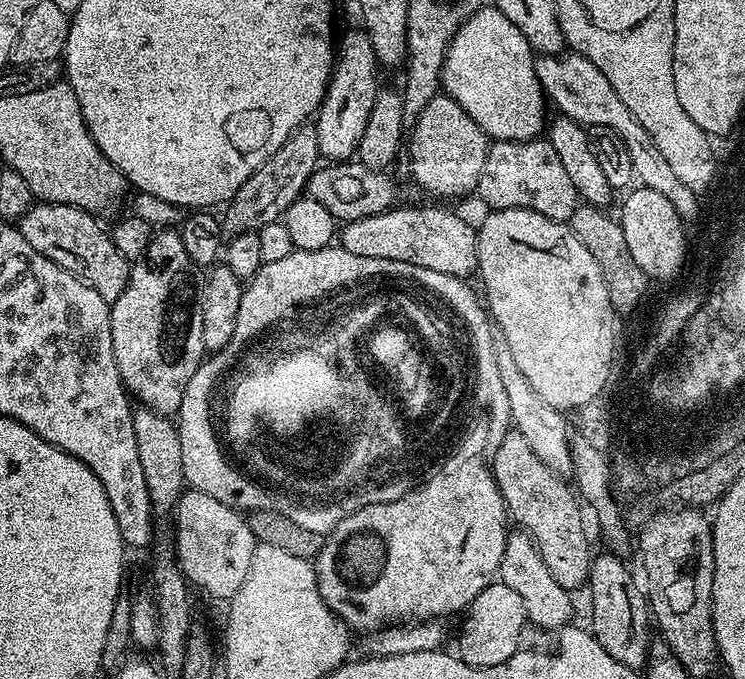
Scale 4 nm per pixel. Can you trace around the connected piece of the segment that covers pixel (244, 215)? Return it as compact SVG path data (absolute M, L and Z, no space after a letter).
M300 125L292 132L290 138L238 188L234 198L227 203L225 207L227 210L220 218L221 241L227 244L238 234L259 231L266 225L279 221L285 210L305 191L309 178L318 167L319 160L315 125Z

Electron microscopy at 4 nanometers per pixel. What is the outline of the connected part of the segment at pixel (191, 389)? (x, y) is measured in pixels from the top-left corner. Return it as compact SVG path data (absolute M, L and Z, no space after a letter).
M284 258L279 259L278 262L261 263L258 271L244 284L242 306L238 306L238 326L234 326L234 334L230 338L228 347L211 353L200 363L198 370L194 370L194 375L190 377L190 382L186 382L186 390L182 393L182 406L178 406L178 410L174 413L178 442L182 442L182 470L185 485L202 494L210 494L210 498L218 498L222 506L230 506L241 514L281 511L282 504L274 493L267 492L263 488L265 487L263 483L257 482L251 475L241 471L235 463L230 462L226 448L218 435L217 425L216 428L212 425L212 412L214 416L212 399L215 396L217 399L218 389L226 373L233 367L232 352L240 354L245 351L240 345L240 336L248 332L248 324L252 324L252 328L256 328L256 324L264 324L264 292L276 292L276 268L284 268Z

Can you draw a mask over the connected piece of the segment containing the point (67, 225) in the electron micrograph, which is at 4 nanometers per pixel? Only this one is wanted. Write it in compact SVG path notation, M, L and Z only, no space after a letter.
M33 203L30 210L18 222L22 238L38 250L50 262L58 262L62 270L70 270L74 278L86 282L90 290L102 294L106 301L113 301L126 290L130 261L114 246L111 235L96 221L97 217L91 212L82 210L78 206L65 204Z

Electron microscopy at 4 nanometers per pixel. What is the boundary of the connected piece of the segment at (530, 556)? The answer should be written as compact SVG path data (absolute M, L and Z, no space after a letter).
M516 530L509 535L498 576L525 602L527 619L532 624L534 622L540 628L559 630L571 621L568 619L572 616L573 597L565 588L558 586L558 582L554 582L554 574L546 570L546 562L542 562L542 554L527 532Z

